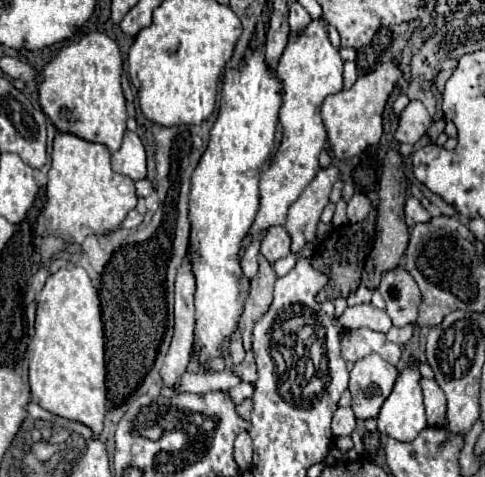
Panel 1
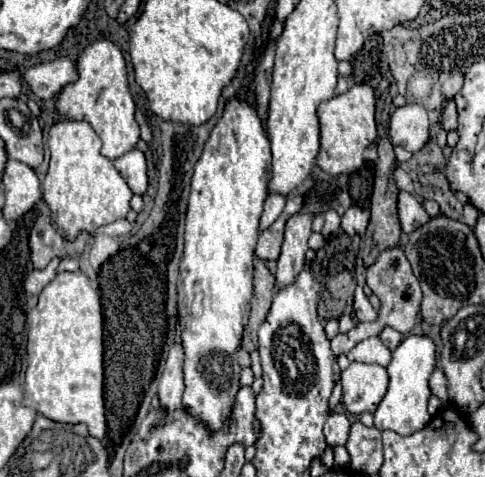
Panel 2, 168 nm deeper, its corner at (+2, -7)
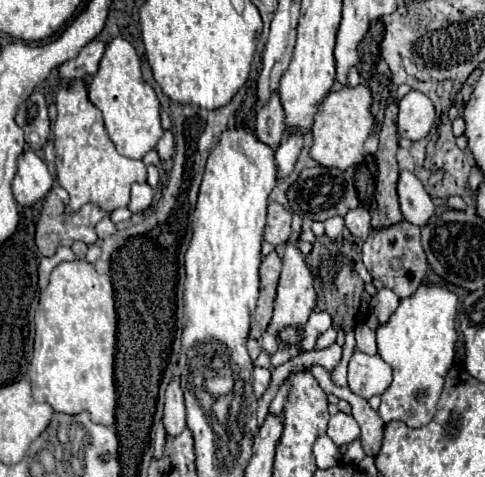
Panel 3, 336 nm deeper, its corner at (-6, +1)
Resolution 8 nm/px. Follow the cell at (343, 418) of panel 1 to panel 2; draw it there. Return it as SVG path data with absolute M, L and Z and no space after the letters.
M330 414L324 426L328 446L344 446L350 434L350 420L346 414Z

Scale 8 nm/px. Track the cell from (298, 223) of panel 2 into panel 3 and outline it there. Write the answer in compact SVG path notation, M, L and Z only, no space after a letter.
M286 244L284 246L284 254L282 254L282 274L280 274L280 282L278 282L278 294L274 300L274 316L270 322L270 330L278 336L284 328L298 328L304 326L308 322L308 316L316 304L316 292L312 286L312 274L304 262L304 254L294 246L294 244Z

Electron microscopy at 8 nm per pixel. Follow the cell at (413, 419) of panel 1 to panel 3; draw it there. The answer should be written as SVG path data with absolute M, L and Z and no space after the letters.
M422 282L412 296L400 298L398 308L392 312L386 324L378 324L378 354L392 368L392 384L380 396L382 404L378 408L384 422L400 420L410 428L420 428L436 414L444 378L454 362L454 344L458 340L456 312L458 296L454 292Z

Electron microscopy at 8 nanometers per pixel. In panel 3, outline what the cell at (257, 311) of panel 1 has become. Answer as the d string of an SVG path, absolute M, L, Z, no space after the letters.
M270 252L262 264L260 264L260 298L258 298L258 308L254 320L258 326L252 330L252 338L260 338L266 332L266 326L272 318L272 304L276 298L276 286L278 286L278 276L282 270L282 260L276 252Z

